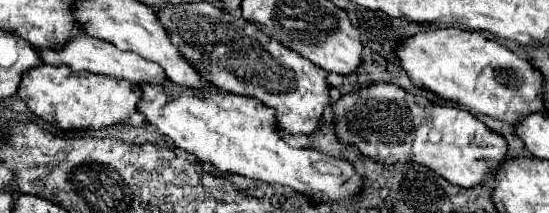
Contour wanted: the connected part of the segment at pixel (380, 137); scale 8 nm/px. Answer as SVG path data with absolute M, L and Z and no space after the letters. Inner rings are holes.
M374 83L342 95L332 103L334 133L342 145L354 145L368 159L384 165L420 163L452 185L476 187L490 179L506 159L506 139L490 131L472 113L438 105L422 95L388 83Z

